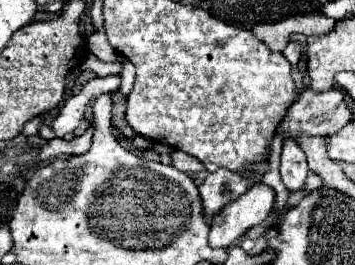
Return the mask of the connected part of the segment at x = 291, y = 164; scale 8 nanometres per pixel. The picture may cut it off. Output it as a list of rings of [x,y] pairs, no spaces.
[[[286,140],[282,146],[282,162],[280,162],[282,182],[290,192],[302,190],[308,176],[308,162],[298,144],[294,140]]]

